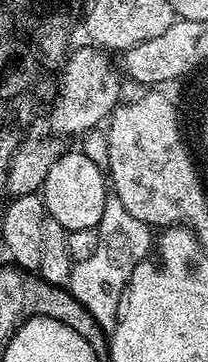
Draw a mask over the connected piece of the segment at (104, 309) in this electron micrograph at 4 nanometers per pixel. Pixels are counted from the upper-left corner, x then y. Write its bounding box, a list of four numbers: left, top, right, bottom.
[68,193,155,333]

